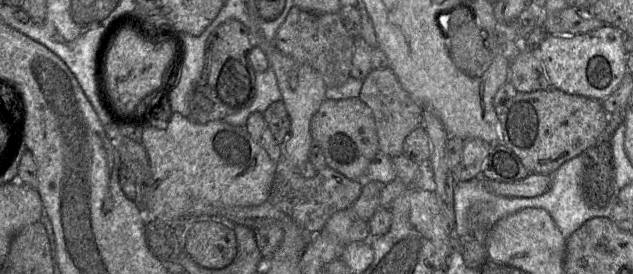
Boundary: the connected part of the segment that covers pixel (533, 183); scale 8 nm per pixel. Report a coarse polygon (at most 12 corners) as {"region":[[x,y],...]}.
{"region":[[530,173],[515,182],[491,180],[487,188],[503,197],[545,193],[551,175]]}

